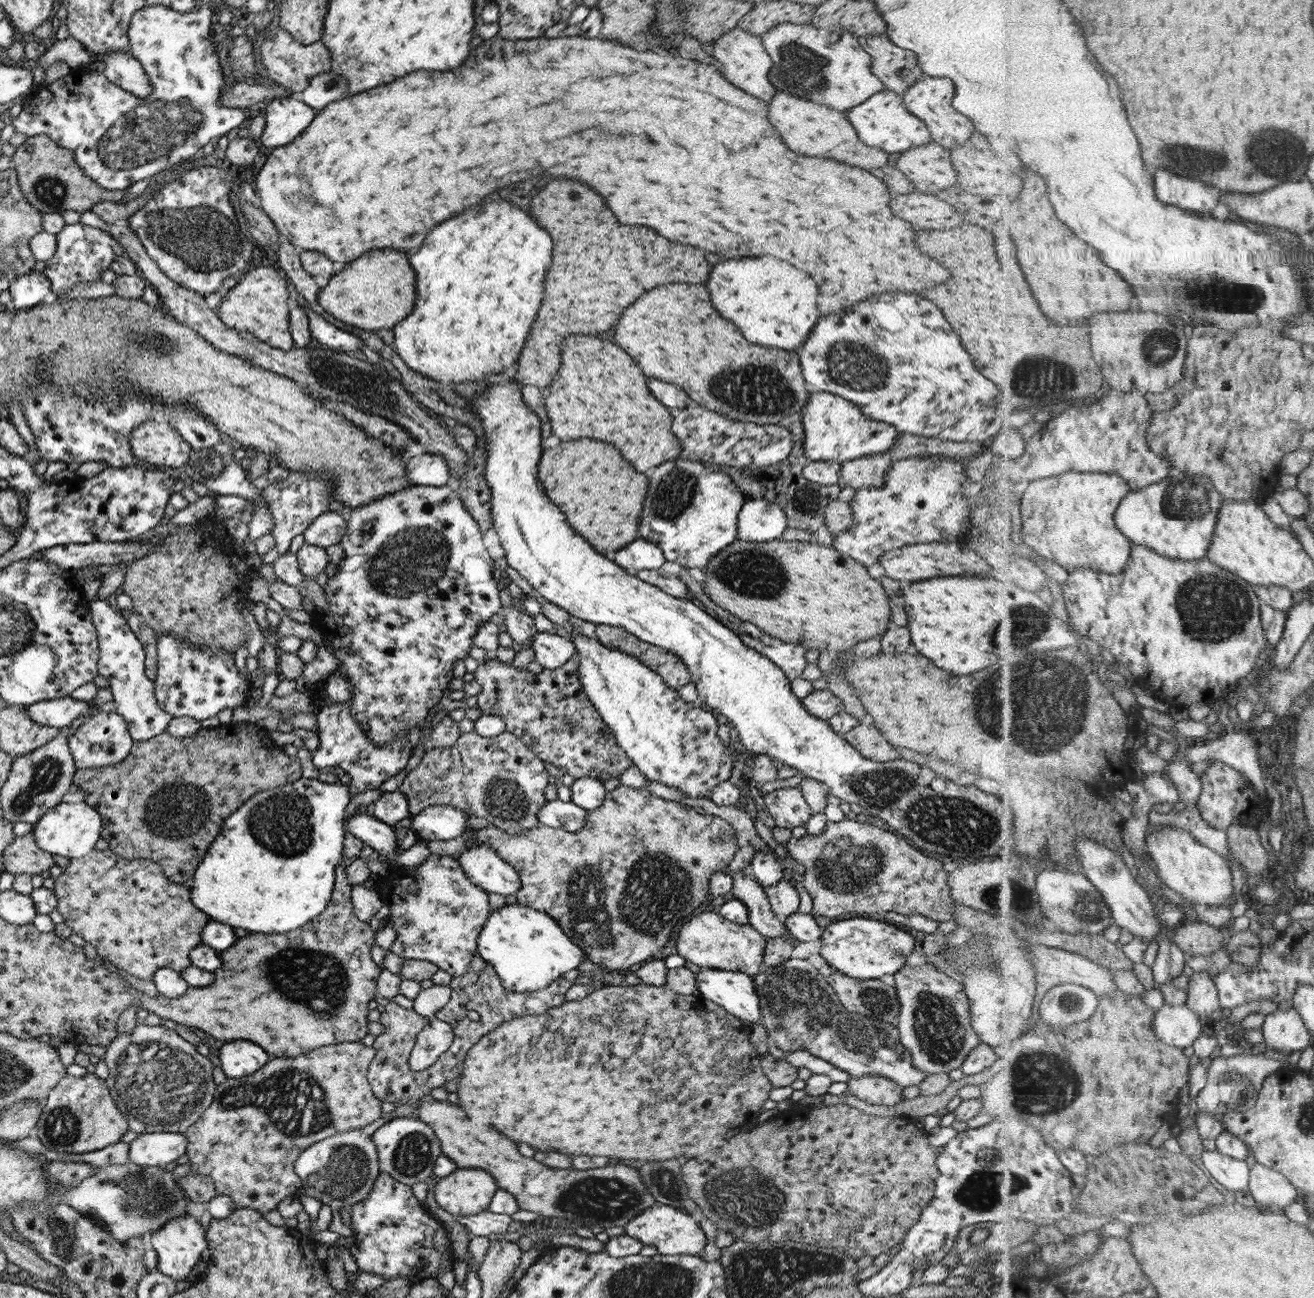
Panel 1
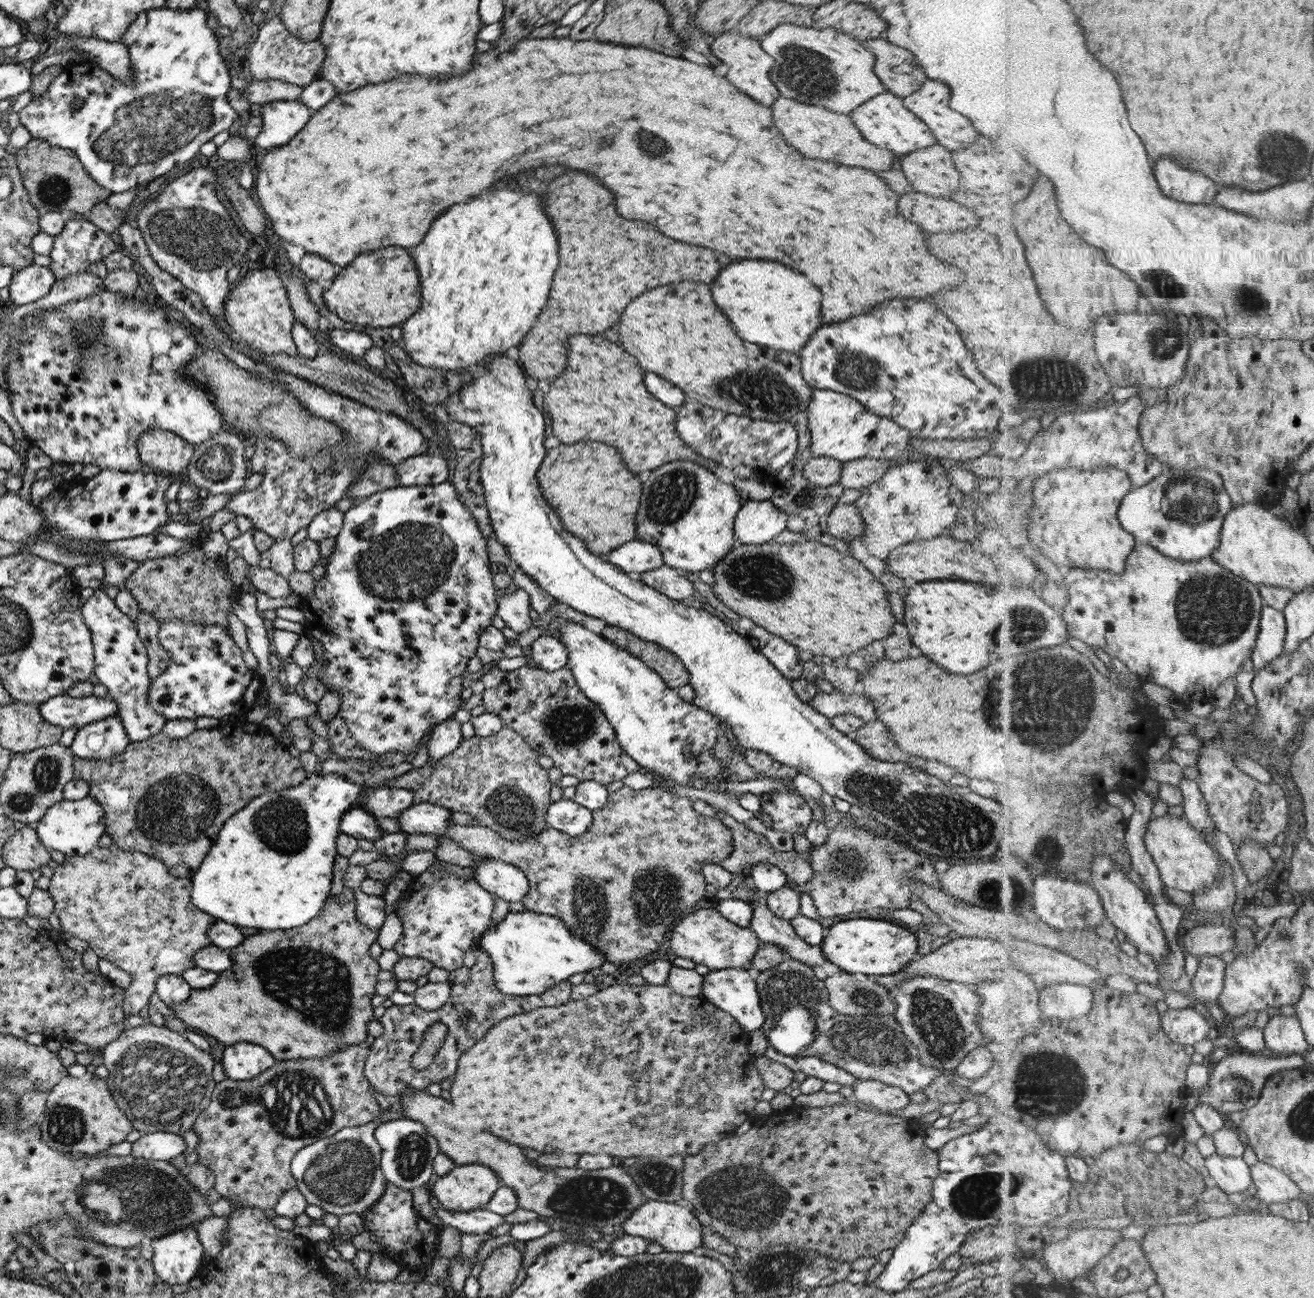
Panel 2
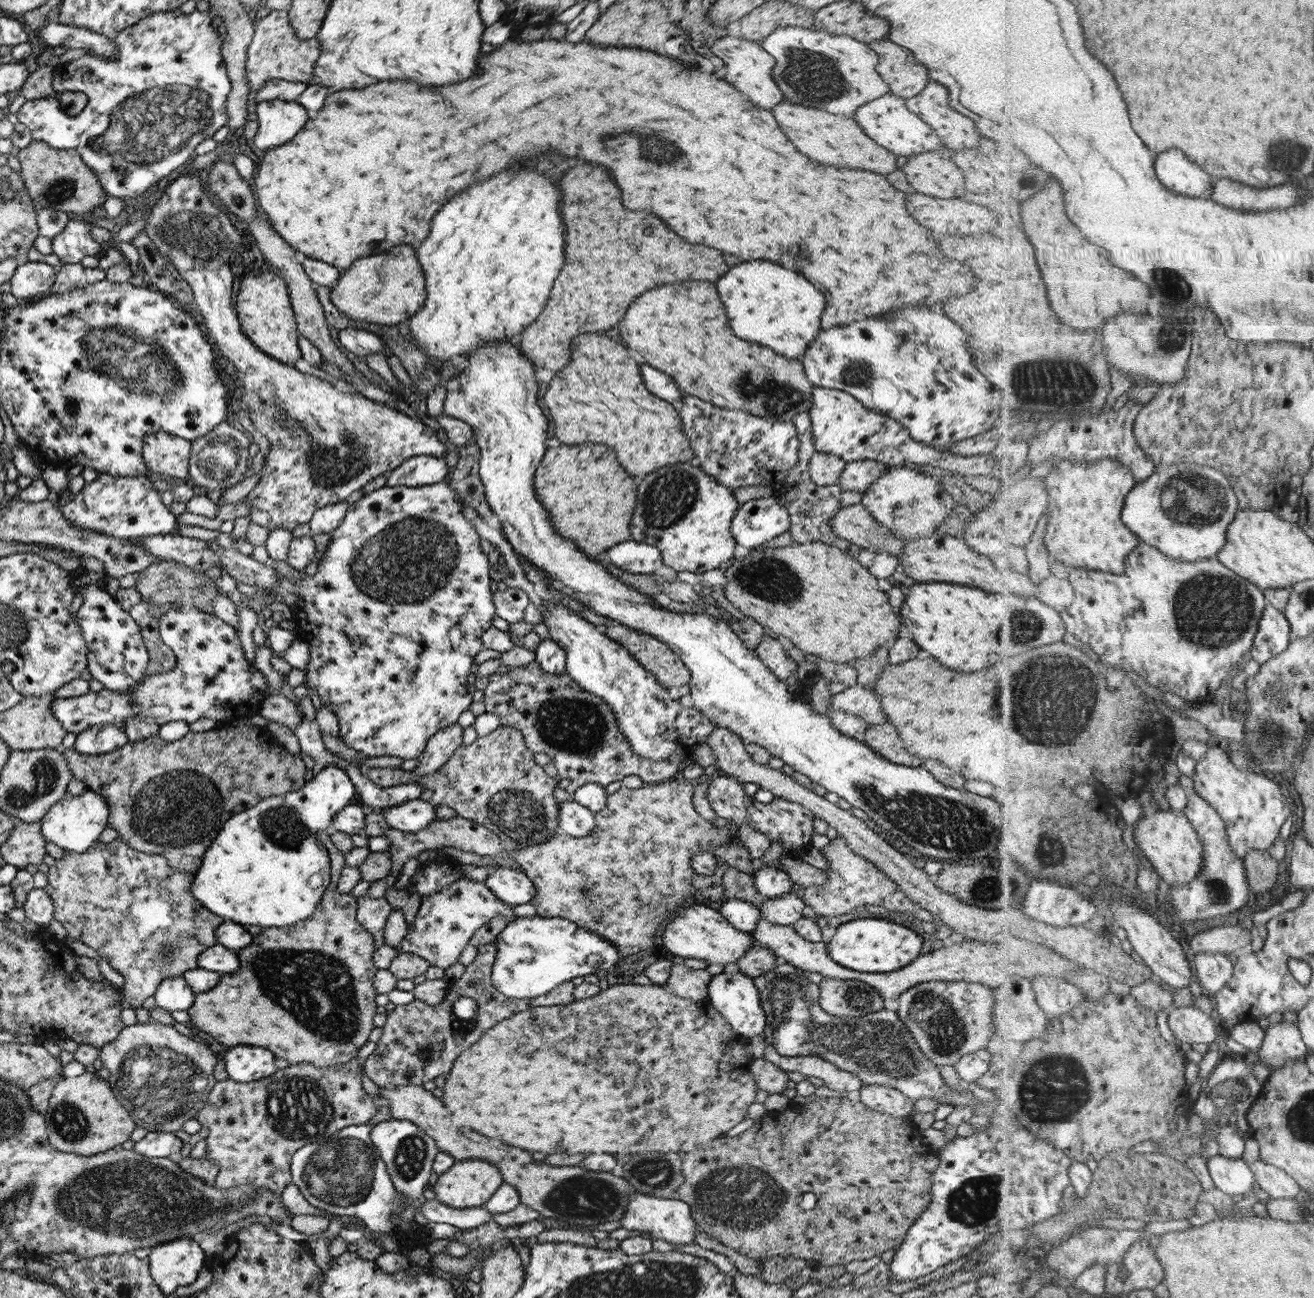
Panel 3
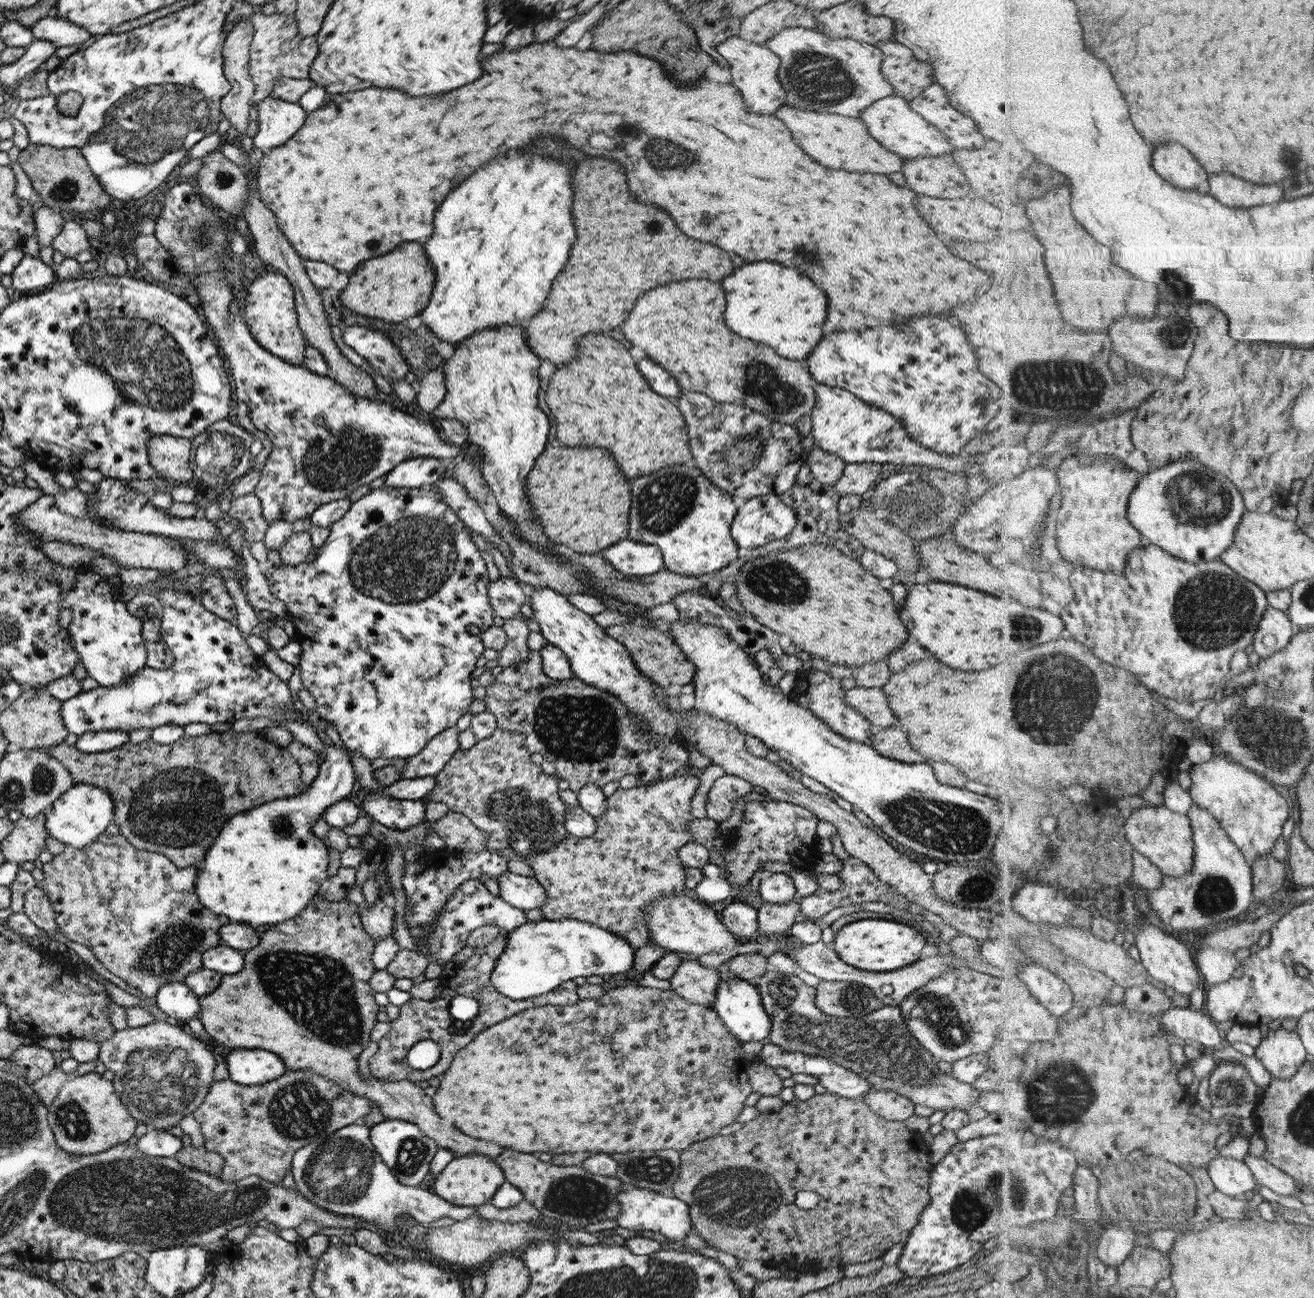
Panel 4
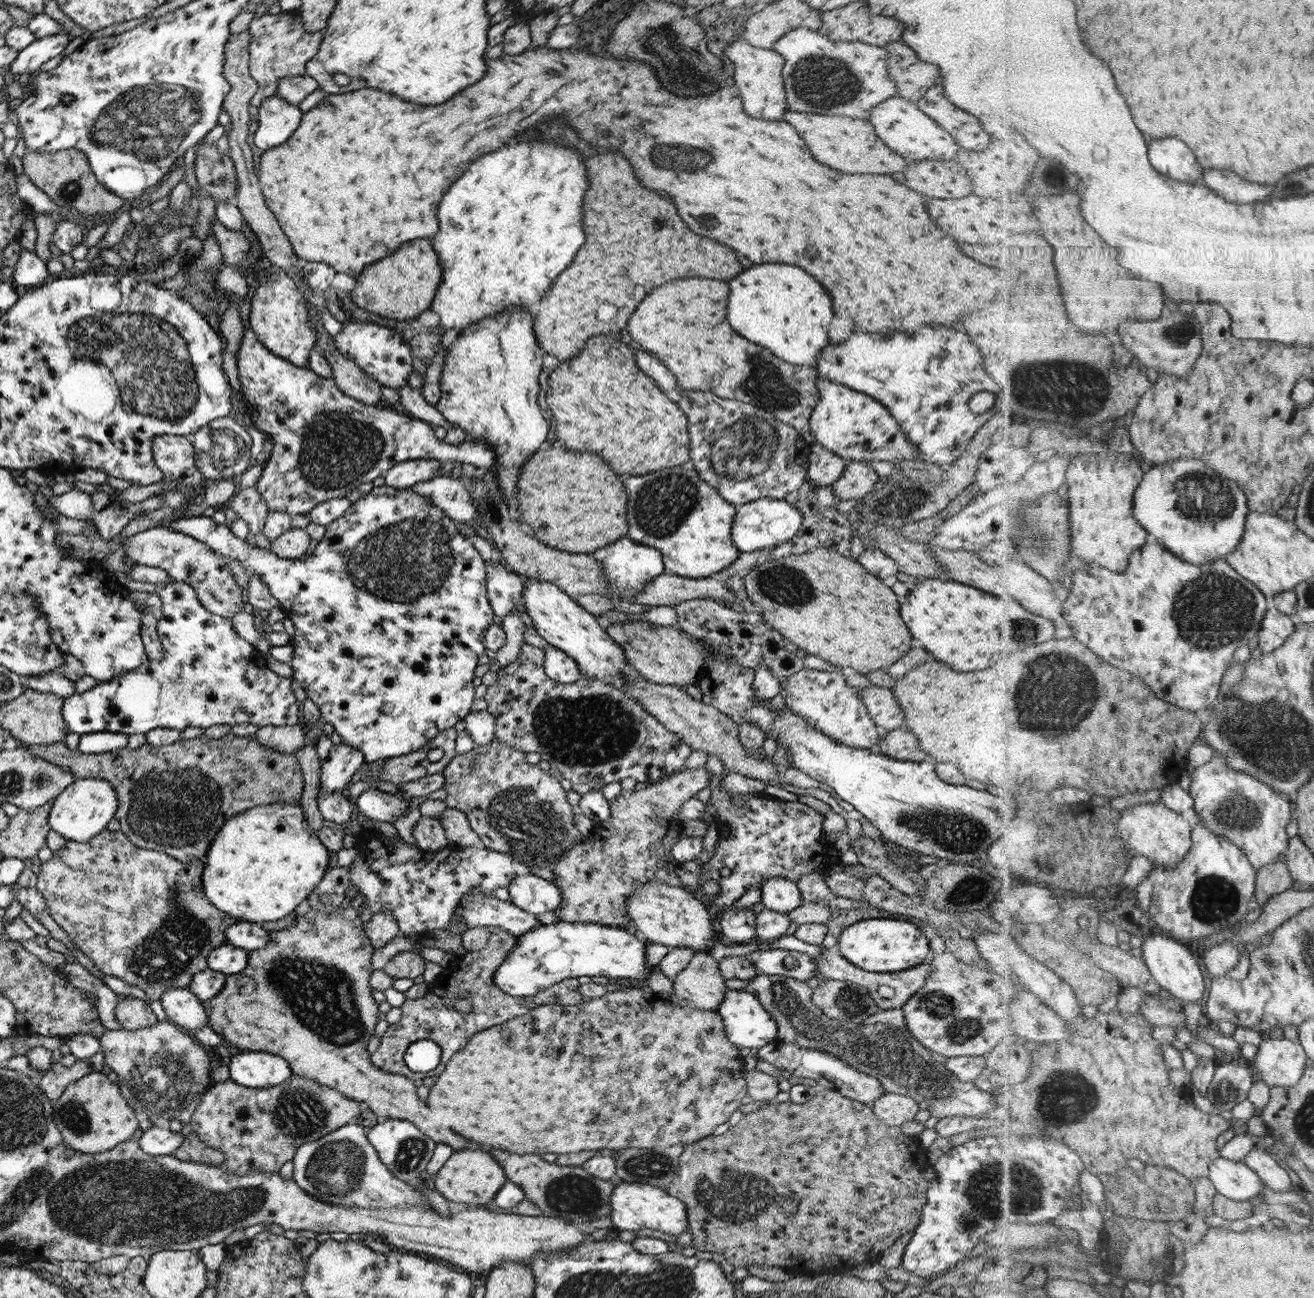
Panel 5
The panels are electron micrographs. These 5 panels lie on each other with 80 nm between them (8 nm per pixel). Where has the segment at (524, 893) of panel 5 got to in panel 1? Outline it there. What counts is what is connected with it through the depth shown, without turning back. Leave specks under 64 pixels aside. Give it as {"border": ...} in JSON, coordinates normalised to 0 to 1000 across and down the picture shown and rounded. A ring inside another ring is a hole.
{"border":[[[355,649],[351,653],[347,663],[360,683],[383,691],[396,685],[395,674],[373,652]]]}

